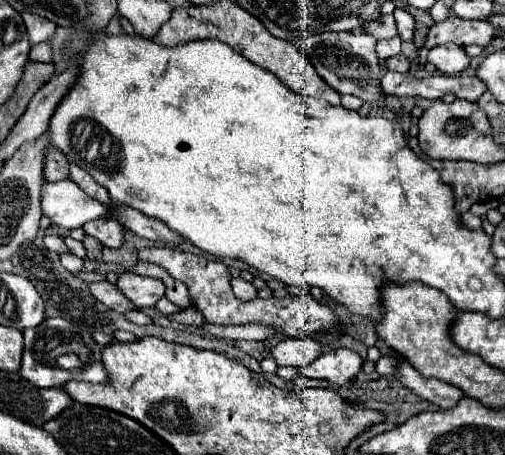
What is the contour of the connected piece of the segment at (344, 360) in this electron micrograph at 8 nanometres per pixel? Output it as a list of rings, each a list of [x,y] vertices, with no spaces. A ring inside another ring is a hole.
[[[339,348],[323,352],[313,364],[303,368],[303,374],[317,380],[327,380],[331,384],[349,384],[363,368],[363,360],[357,352]]]

